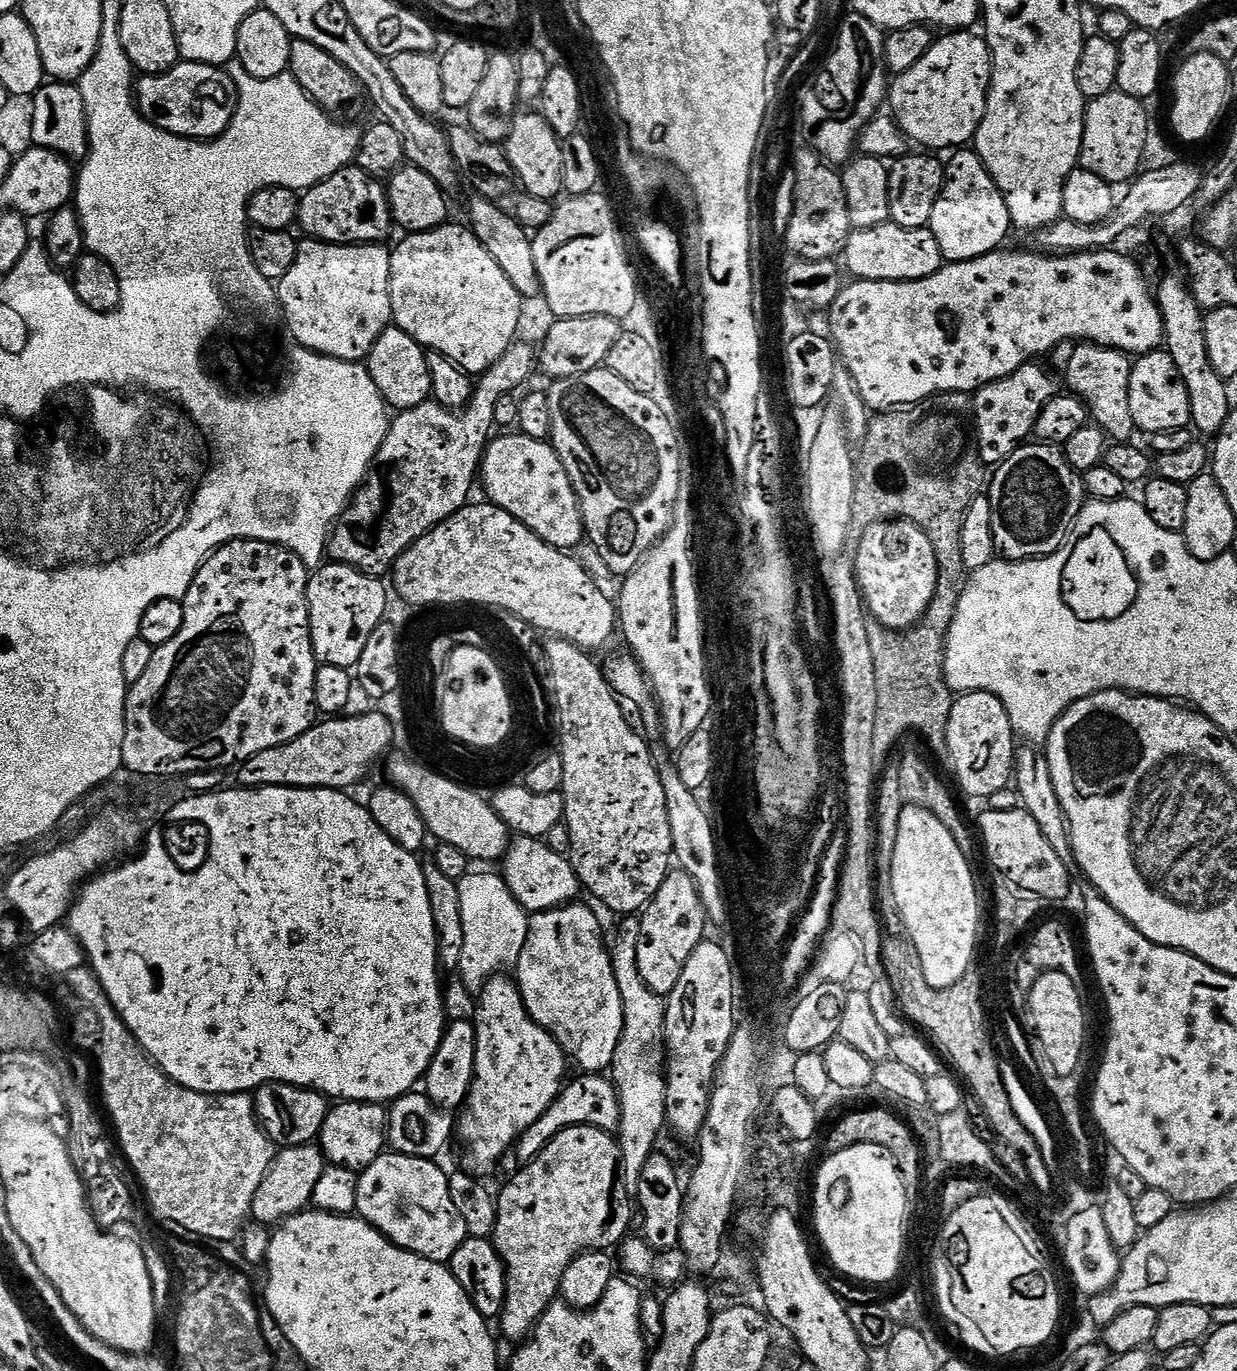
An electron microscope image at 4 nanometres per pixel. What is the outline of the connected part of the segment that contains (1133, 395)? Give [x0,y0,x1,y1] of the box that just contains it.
[1130,350,1191,434]

